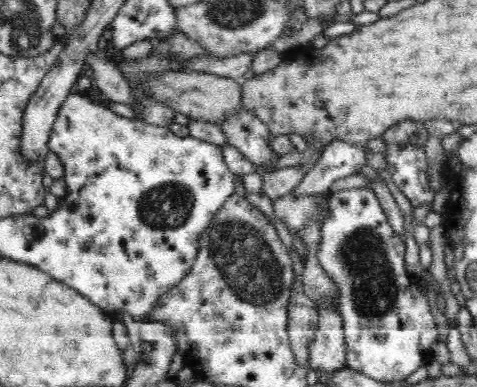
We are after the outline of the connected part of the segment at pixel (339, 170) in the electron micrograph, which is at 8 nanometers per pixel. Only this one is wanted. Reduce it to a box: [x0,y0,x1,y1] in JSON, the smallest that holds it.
[290,140,367,196]

